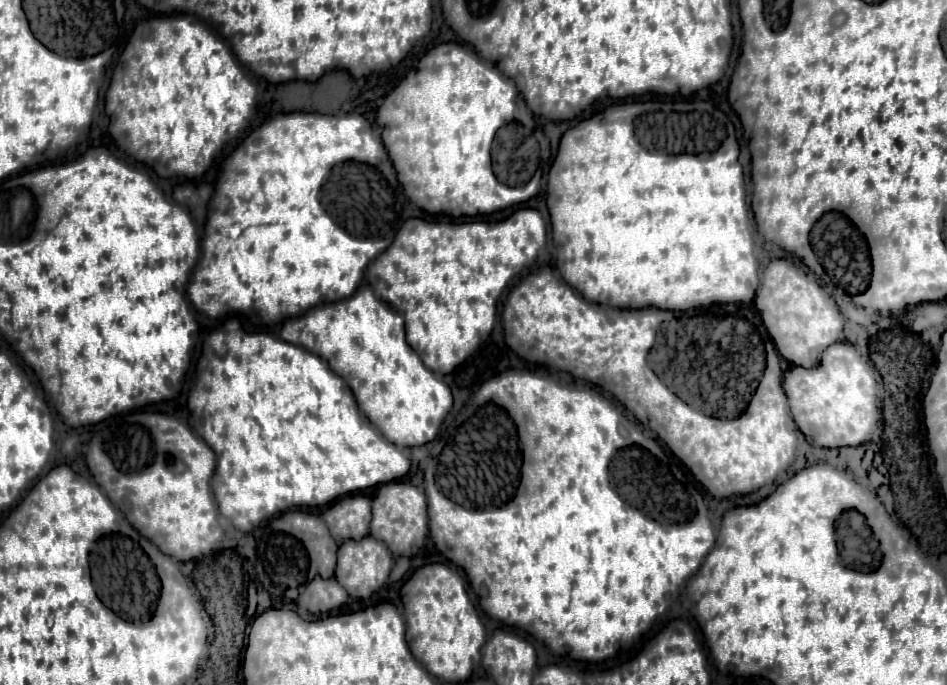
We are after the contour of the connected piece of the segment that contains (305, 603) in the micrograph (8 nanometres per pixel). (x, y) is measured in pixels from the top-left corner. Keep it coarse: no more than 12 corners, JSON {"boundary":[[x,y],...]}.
{"boundary":[[315,577],[297,603],[313,615],[347,603],[347,591],[331,579]]}

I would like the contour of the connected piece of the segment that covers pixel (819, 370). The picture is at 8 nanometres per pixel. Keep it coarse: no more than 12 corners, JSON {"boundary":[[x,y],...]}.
{"boundary":[[849,343],[785,373],[791,415],[819,447],[877,427],[877,375]]}

